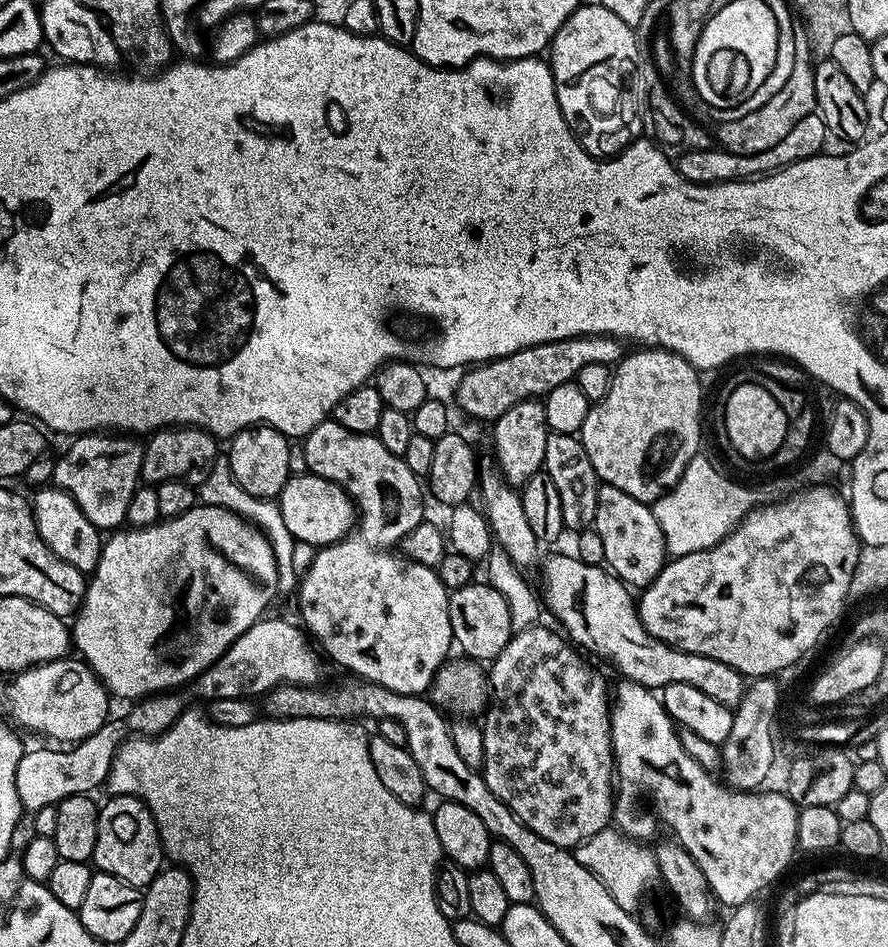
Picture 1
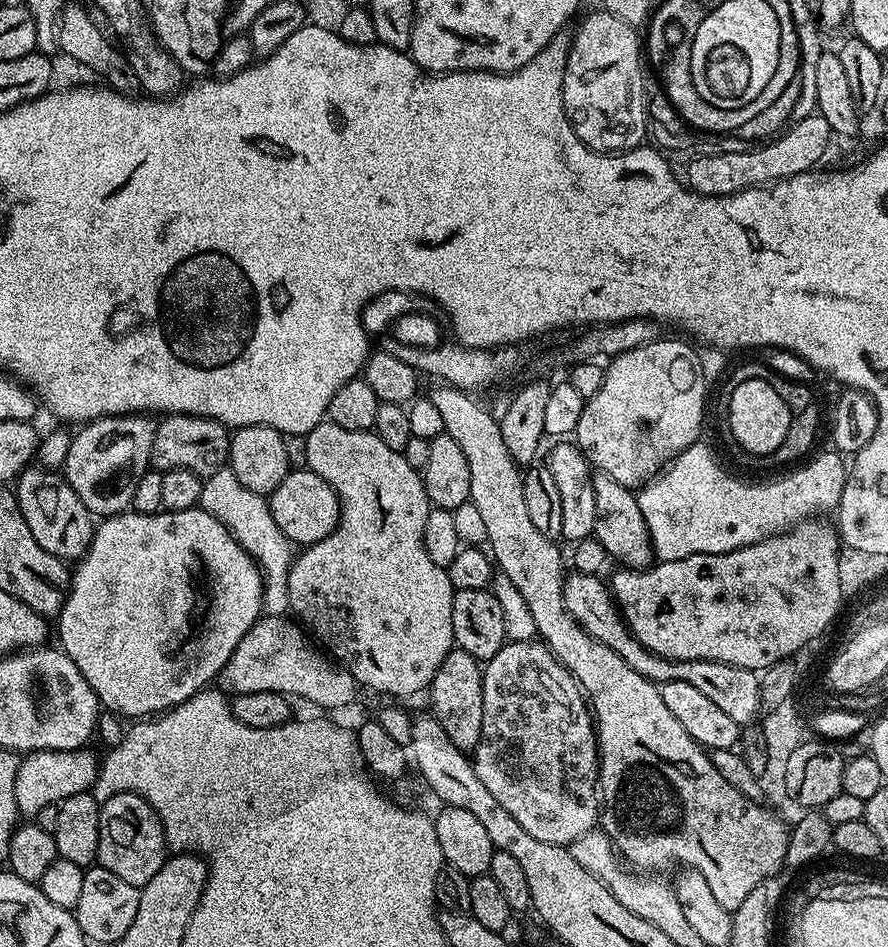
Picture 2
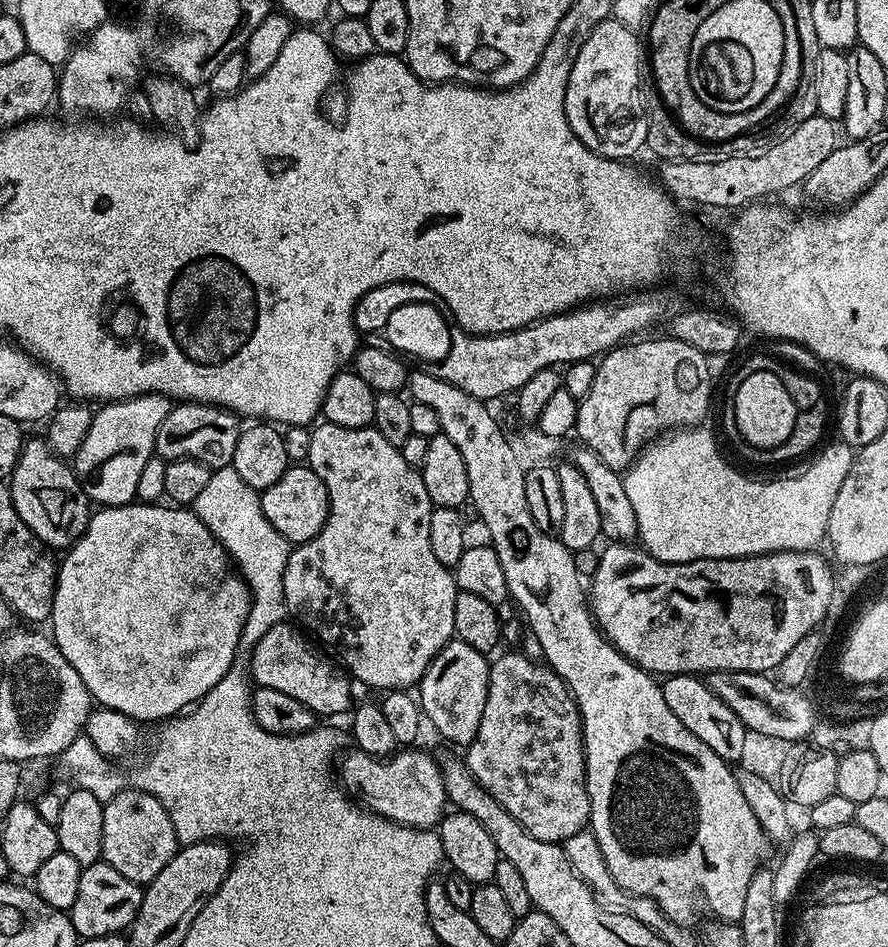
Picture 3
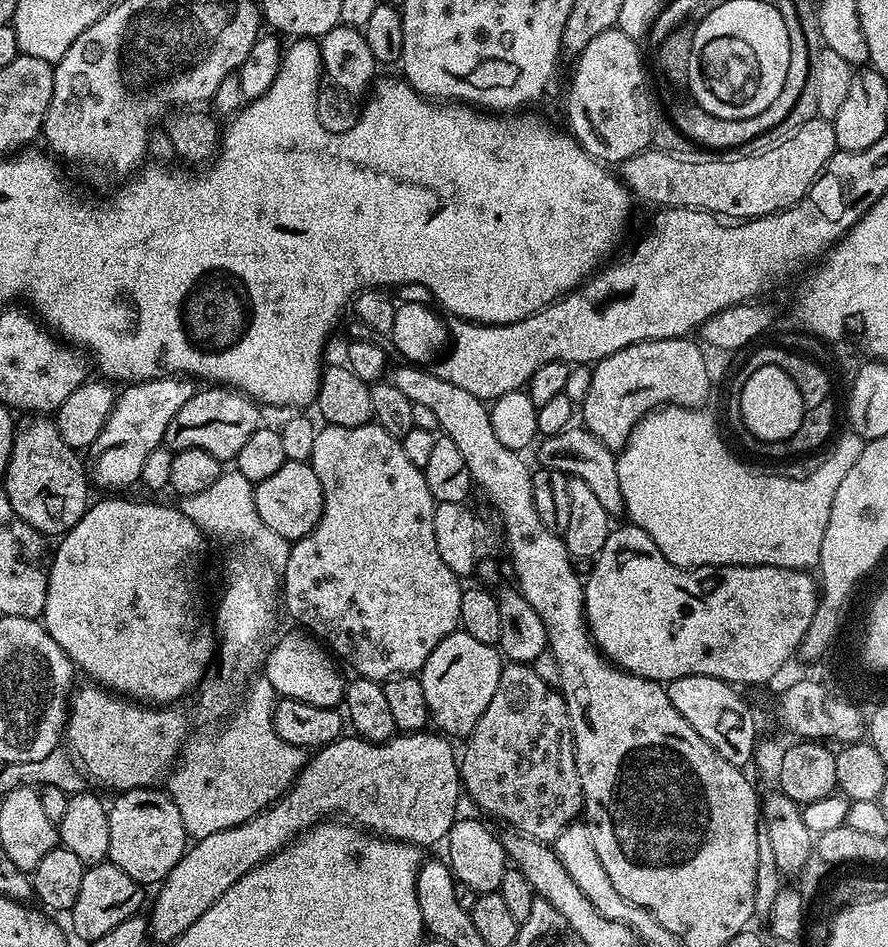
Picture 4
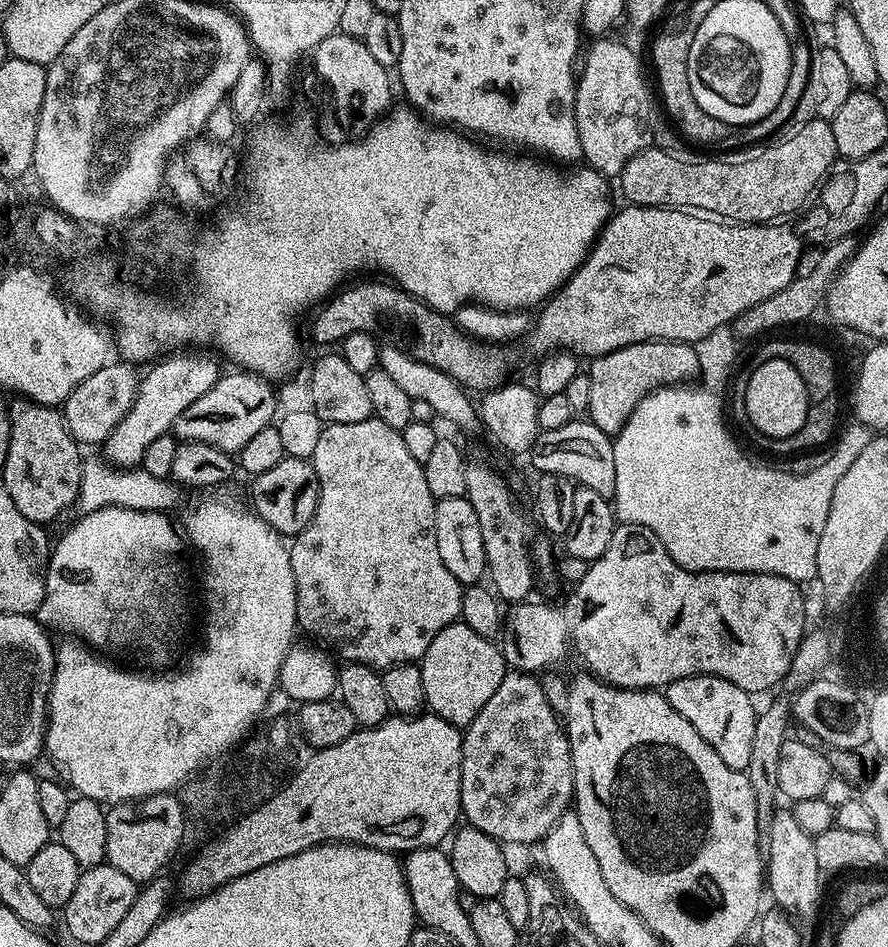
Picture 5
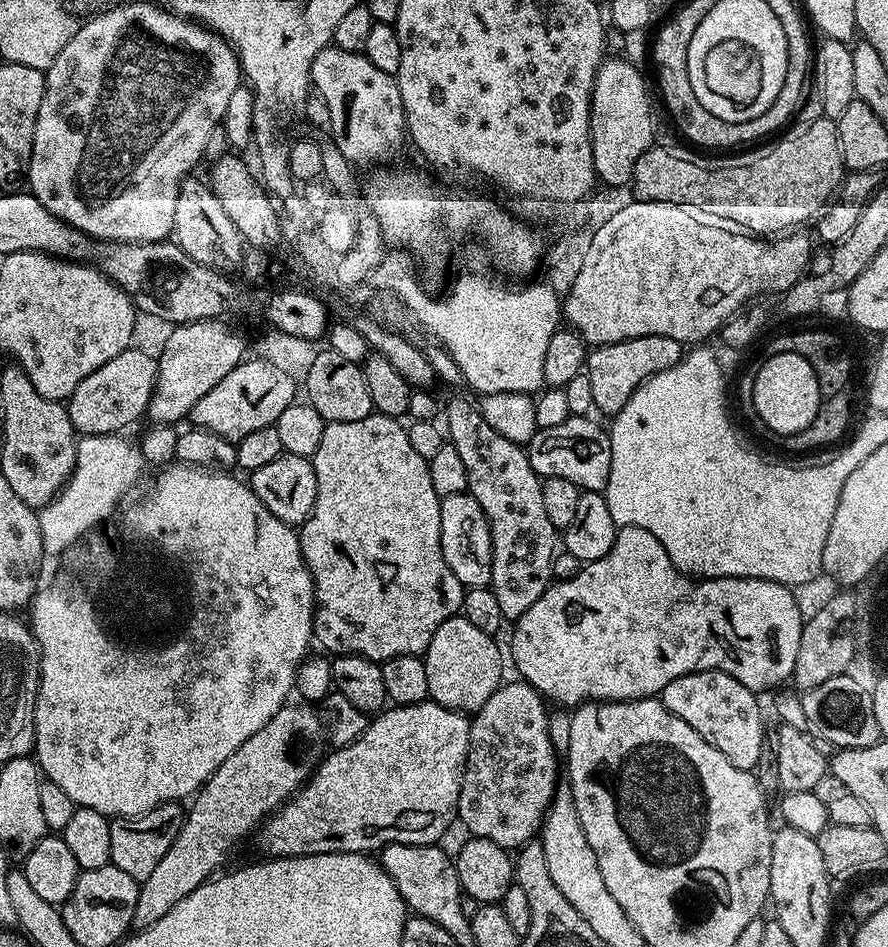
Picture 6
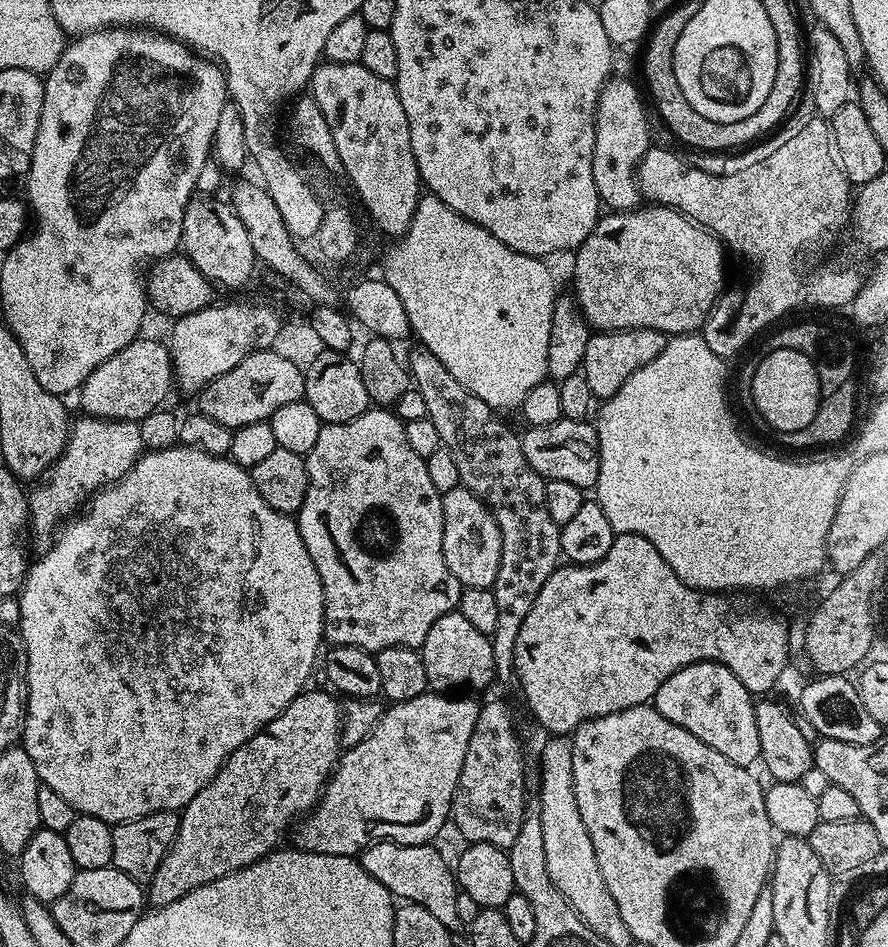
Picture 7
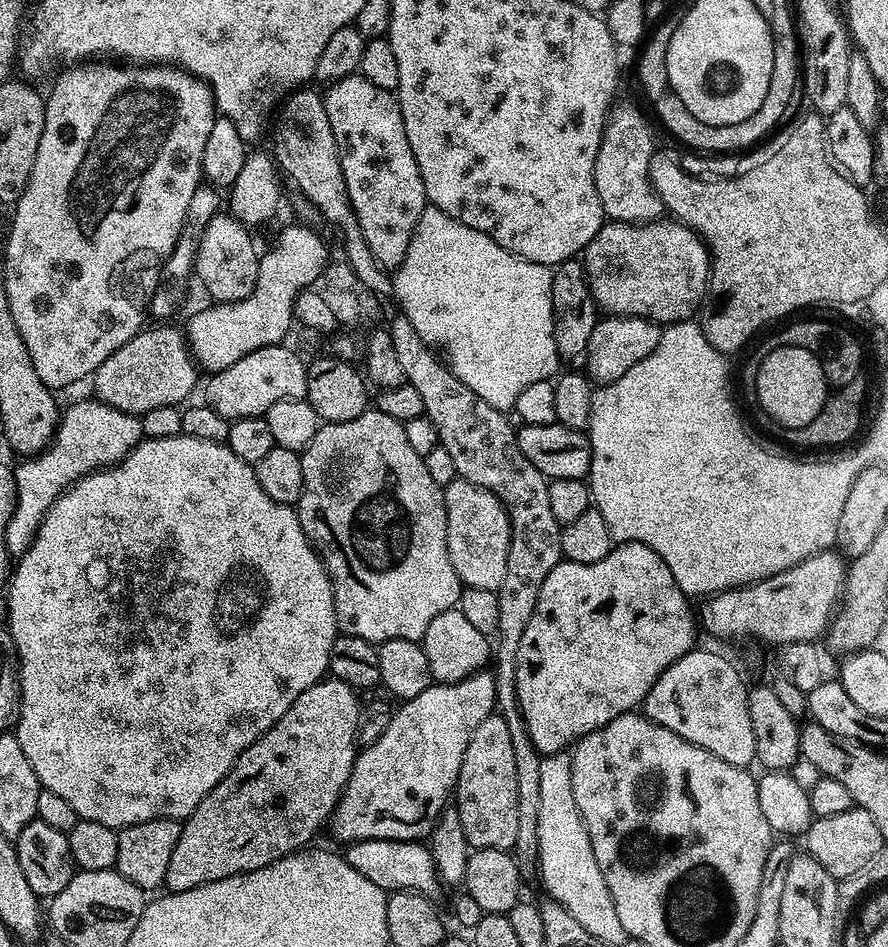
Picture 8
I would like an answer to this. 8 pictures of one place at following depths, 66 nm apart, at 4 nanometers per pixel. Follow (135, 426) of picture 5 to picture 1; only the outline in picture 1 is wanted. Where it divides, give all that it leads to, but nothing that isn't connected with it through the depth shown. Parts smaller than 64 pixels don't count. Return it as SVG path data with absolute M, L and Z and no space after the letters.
M90 432L75 437L72 444L64 453L56 456L56 465L52 475L52 484L70 493L74 502L78 502L78 510L94 522L94 526L101 530L116 530L126 521L126 506L130 506L130 498L141 483L140 471L144 457L144 444L132 434L109 434L108 432Z

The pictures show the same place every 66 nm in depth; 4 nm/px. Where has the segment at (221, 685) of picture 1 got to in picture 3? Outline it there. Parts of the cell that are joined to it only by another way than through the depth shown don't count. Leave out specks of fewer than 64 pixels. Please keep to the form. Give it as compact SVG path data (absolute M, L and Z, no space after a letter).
M275 624L251 649L251 679L259 687L276 689L297 698L319 717L336 716L345 711L346 714L354 702L351 677L337 661L330 662L319 645L311 639L306 640L305 633L299 627L296 629L290 624Z

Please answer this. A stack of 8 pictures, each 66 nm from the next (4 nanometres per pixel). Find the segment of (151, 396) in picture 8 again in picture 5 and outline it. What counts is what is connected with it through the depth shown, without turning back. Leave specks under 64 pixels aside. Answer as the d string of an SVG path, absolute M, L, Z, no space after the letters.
M113 362L102 366L98 374L90 374L86 382L79 384L71 394L64 400L62 411L64 413L64 424L68 432L81 446L87 444L103 445L110 438L114 426L126 418L132 403L136 401L136 386L138 383L138 372L128 362Z

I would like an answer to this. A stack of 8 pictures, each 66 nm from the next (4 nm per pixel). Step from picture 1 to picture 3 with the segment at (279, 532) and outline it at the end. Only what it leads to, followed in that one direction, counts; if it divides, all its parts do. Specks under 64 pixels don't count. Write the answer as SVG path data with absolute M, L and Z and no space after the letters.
M231 466L213 471L209 484L202 489L202 494L198 494L190 508L224 547L248 585L250 607L240 635L240 647L251 650L275 624L285 623L284 575L290 551L288 540L278 534L278 530L270 526L270 518L262 514L257 488L249 486L238 475L238 470Z

